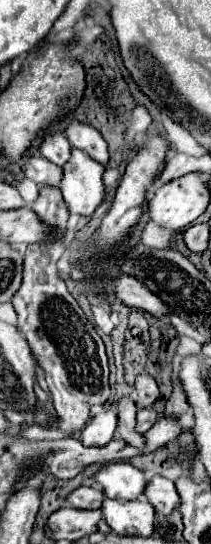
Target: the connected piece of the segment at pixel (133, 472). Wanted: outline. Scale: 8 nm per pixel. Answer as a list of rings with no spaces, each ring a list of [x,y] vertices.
[[[128,462],[106,464],[94,478],[102,486],[106,498],[116,498],[122,502],[142,498],[146,488],[144,472]]]

